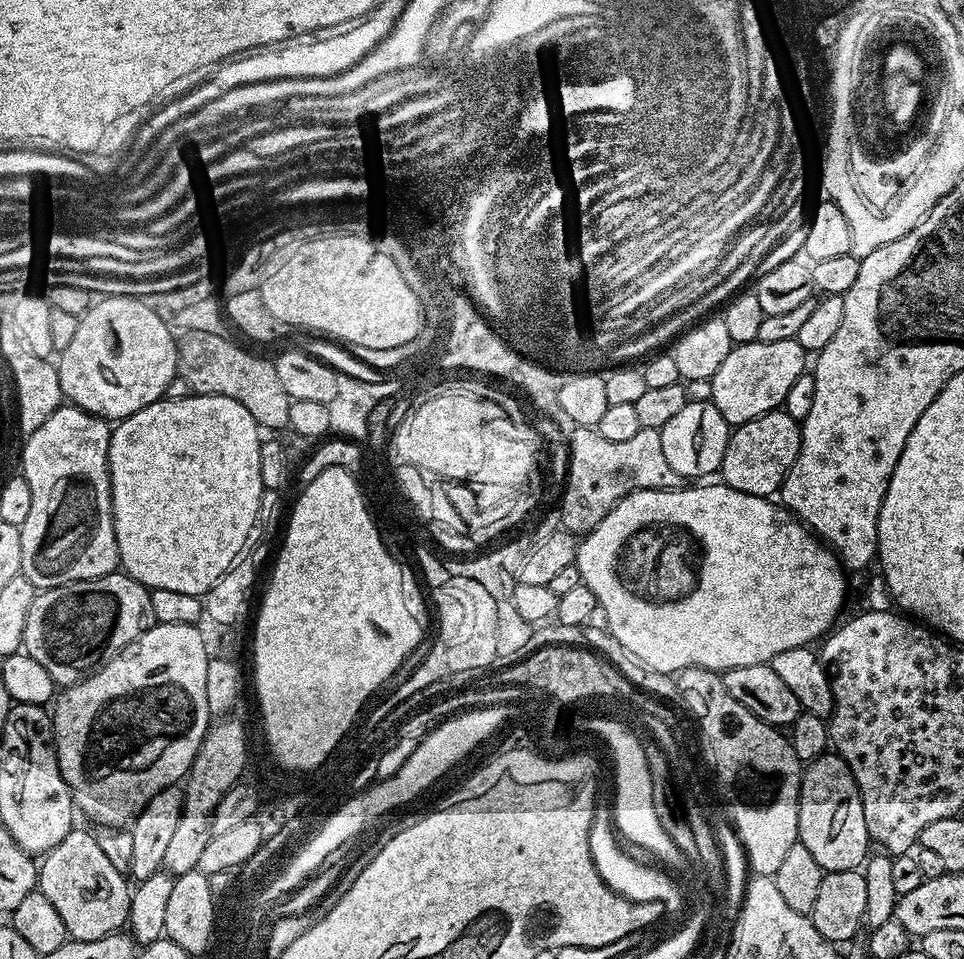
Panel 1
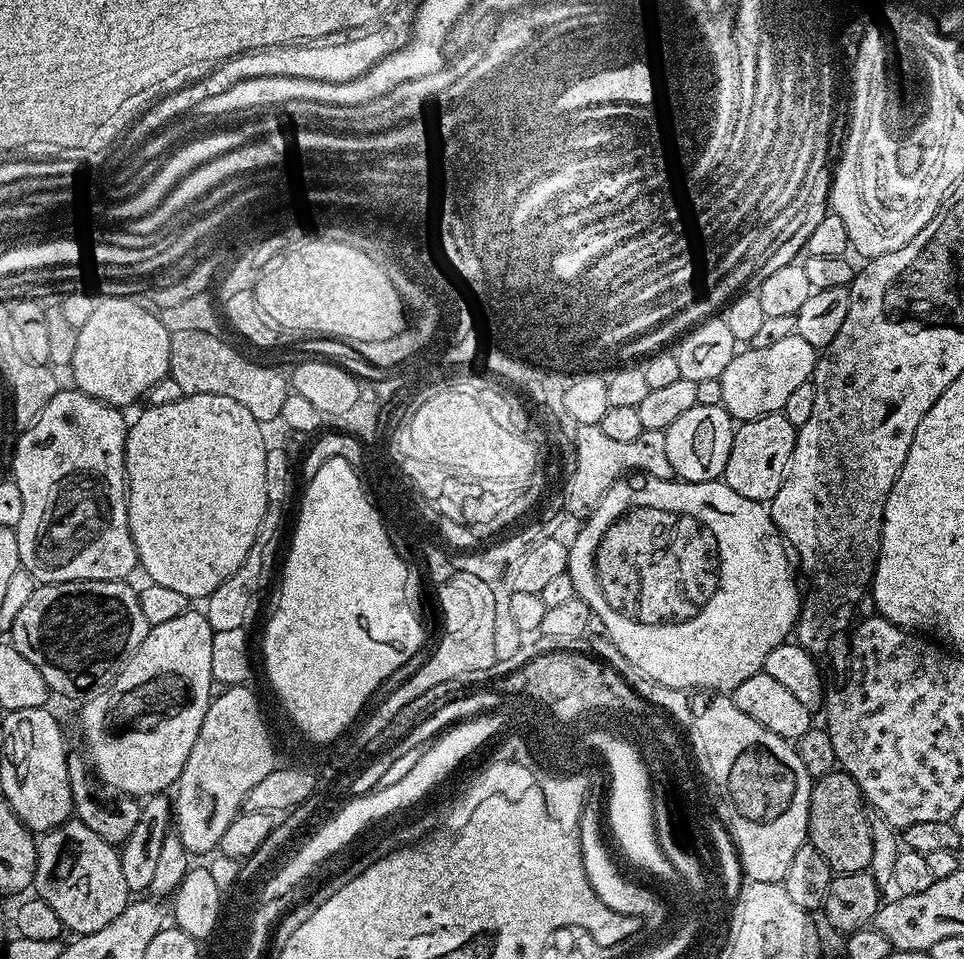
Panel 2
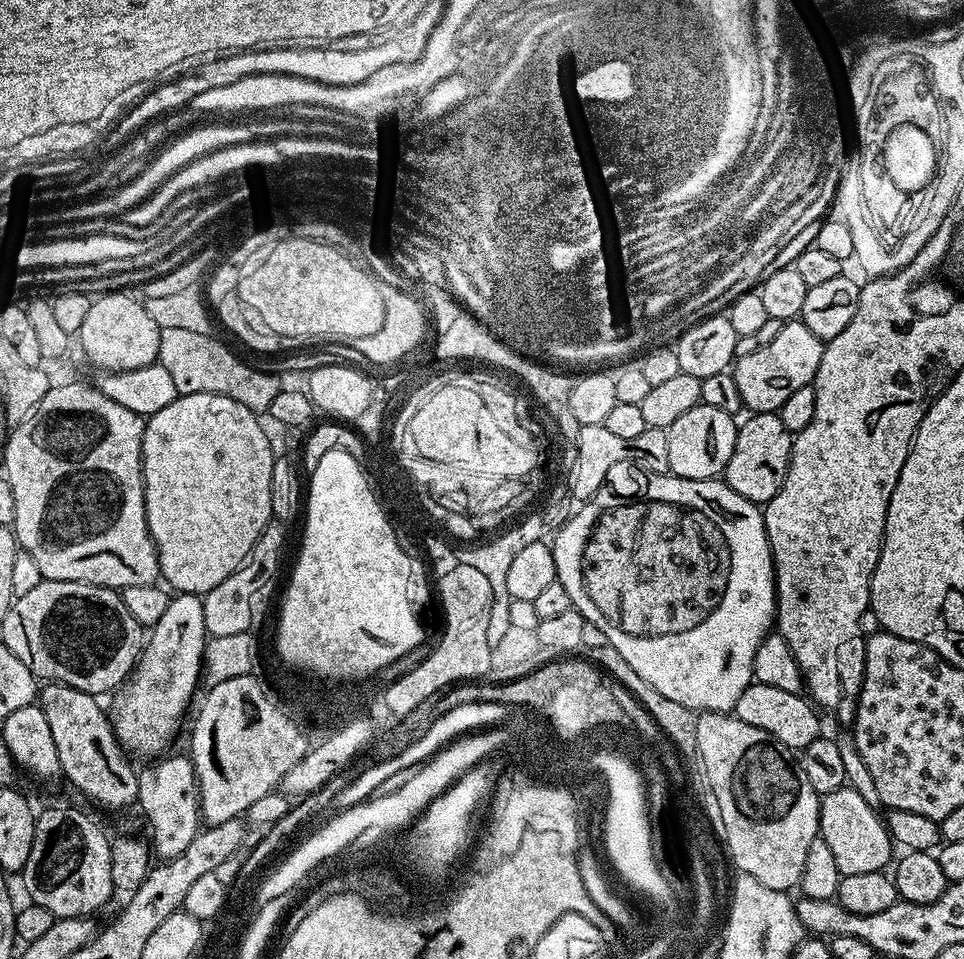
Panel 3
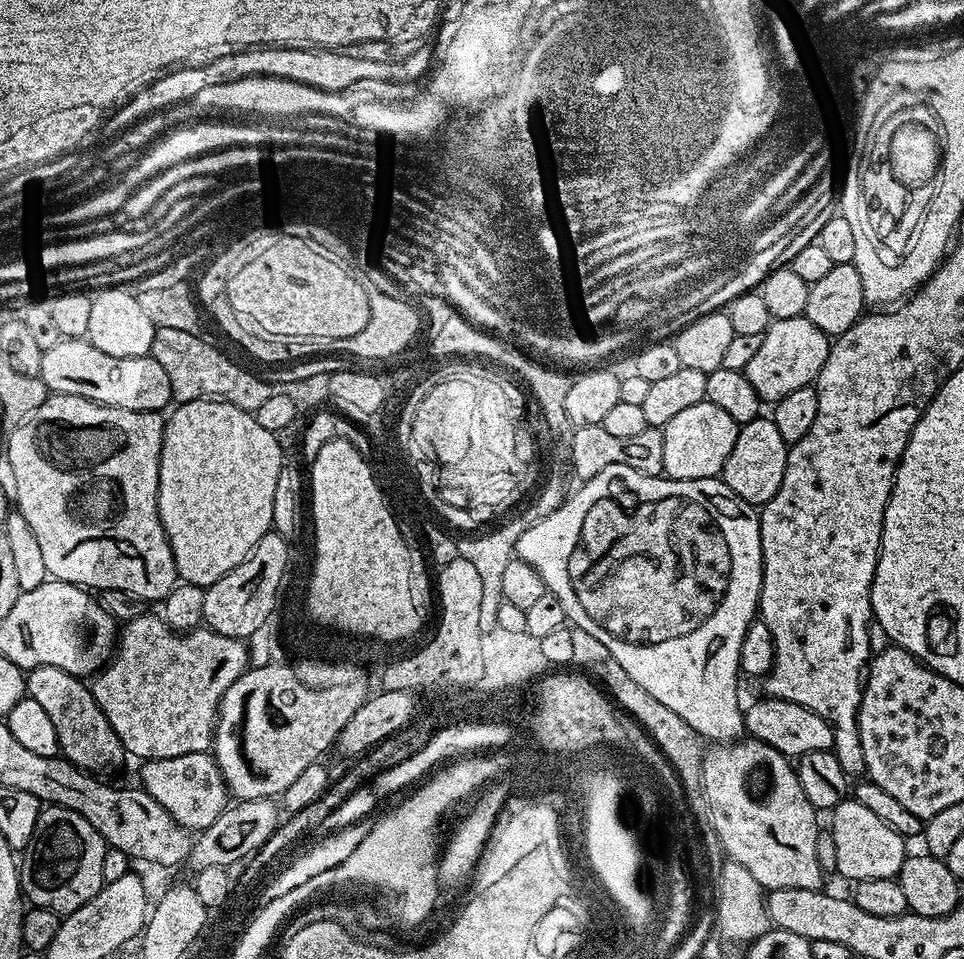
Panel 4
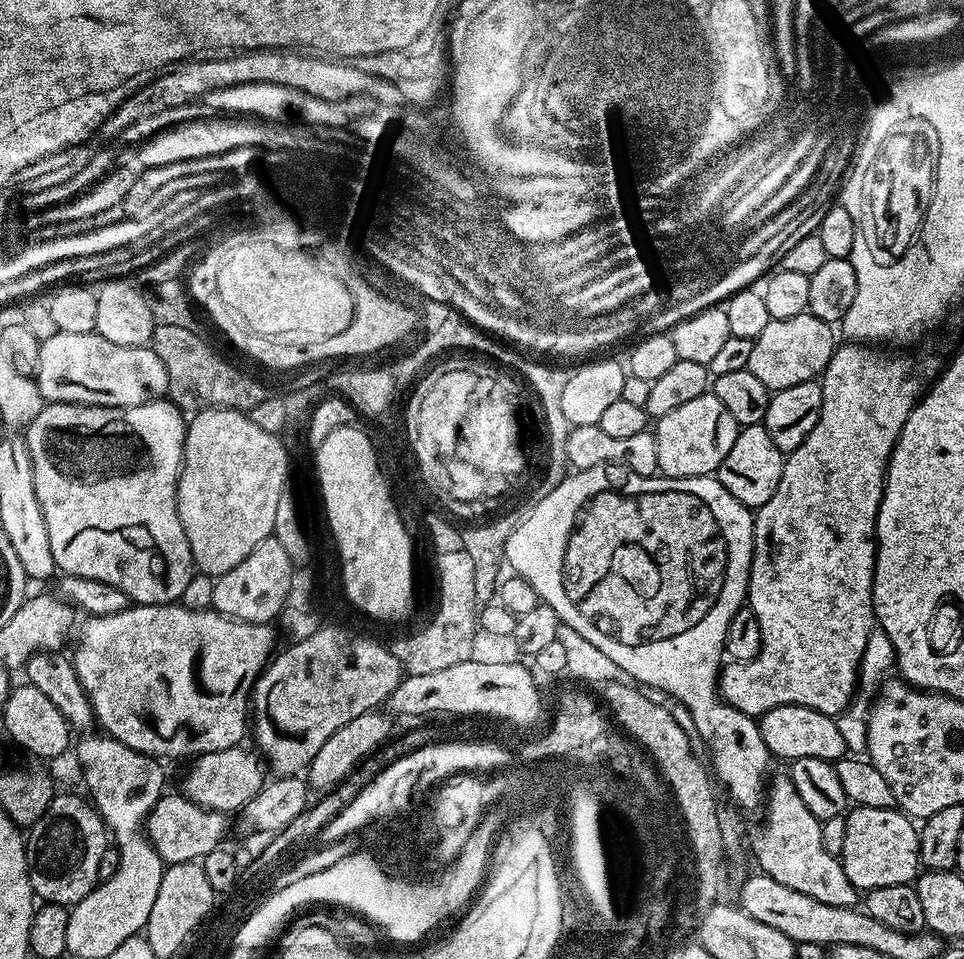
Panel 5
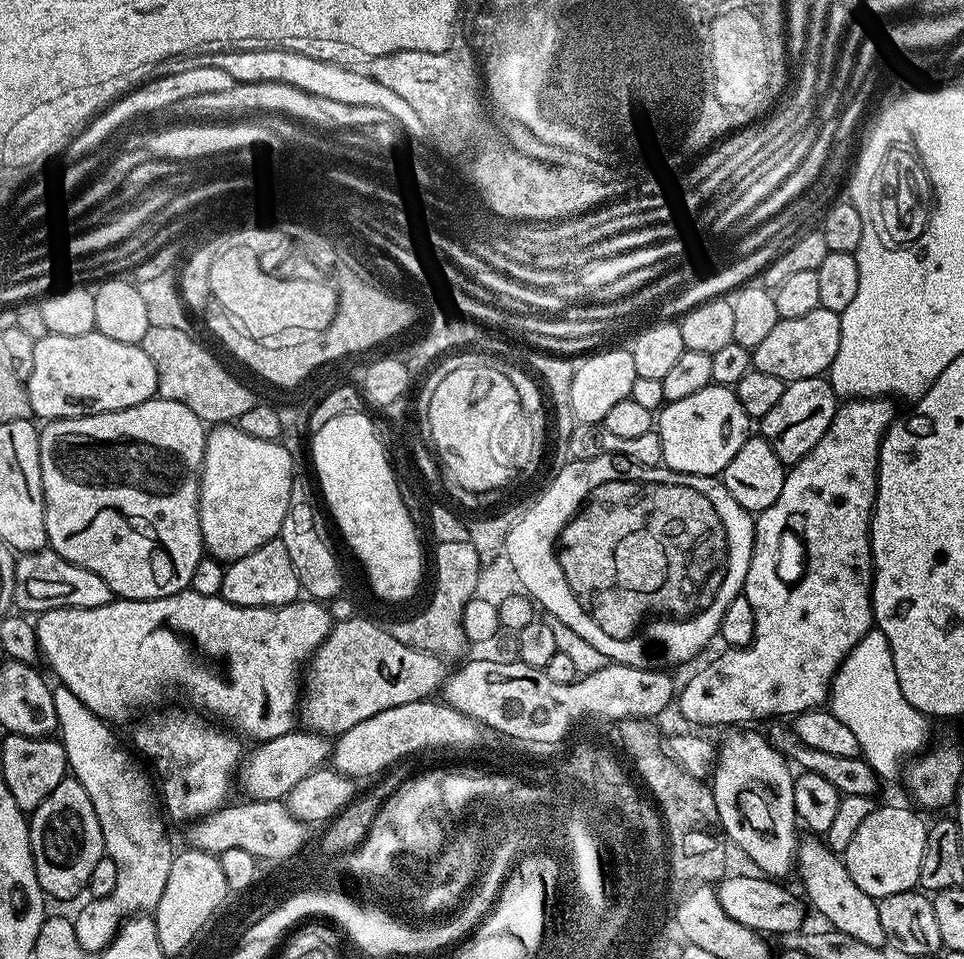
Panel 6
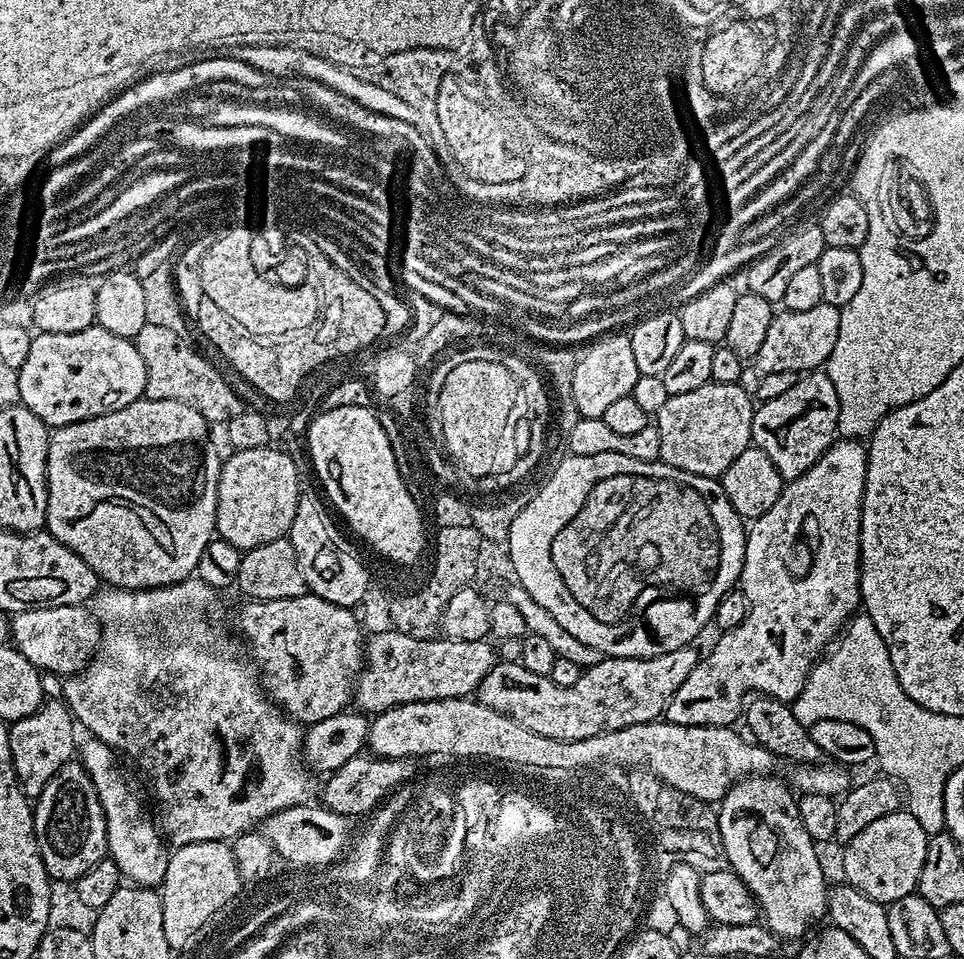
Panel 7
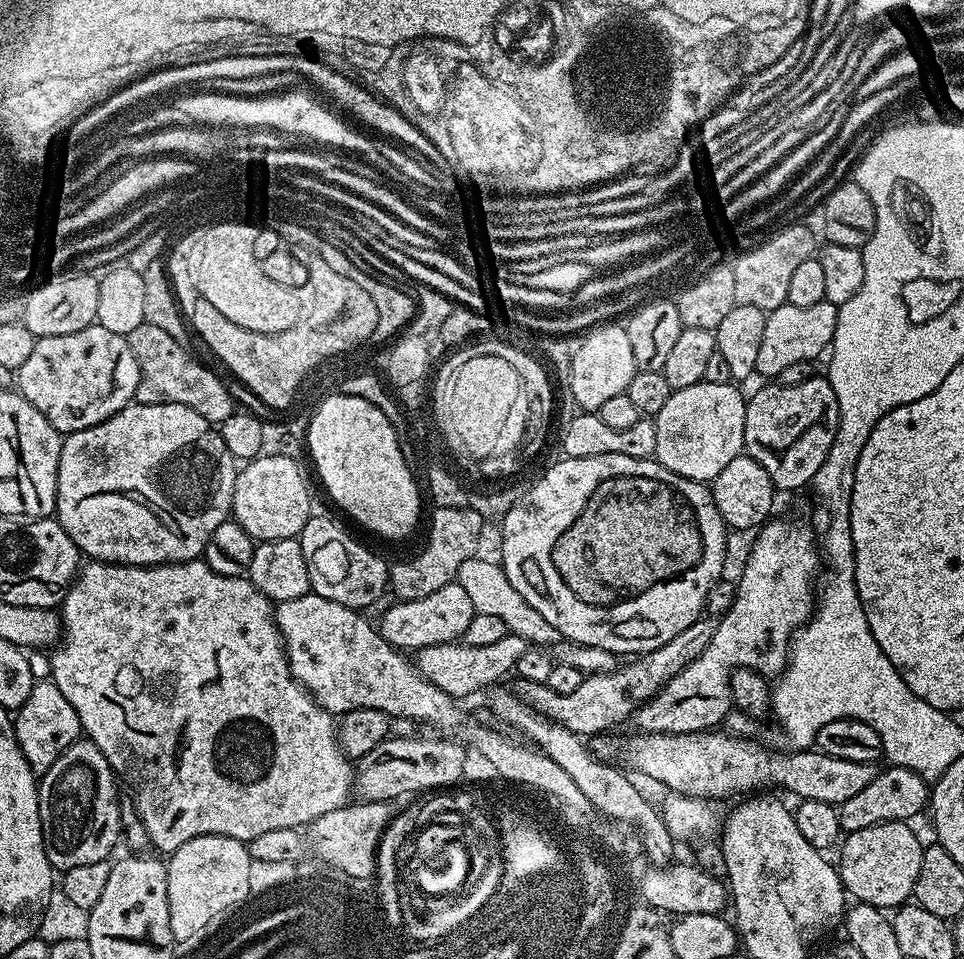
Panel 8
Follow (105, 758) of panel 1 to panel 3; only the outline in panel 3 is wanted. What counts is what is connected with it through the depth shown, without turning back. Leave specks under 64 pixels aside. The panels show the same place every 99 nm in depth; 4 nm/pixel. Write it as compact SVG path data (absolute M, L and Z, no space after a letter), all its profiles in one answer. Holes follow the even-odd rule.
M196 594L173 595L170 606L166 606L166 614L162 614L162 619L150 630L132 675L111 697L113 700L112 708L110 707L110 721L121 748L132 754L137 752L140 756L152 756L148 758L156 758L169 751L168 739L179 730L180 719L187 714L188 703L196 692L196 683L201 683L204 647L208 639L203 599Z

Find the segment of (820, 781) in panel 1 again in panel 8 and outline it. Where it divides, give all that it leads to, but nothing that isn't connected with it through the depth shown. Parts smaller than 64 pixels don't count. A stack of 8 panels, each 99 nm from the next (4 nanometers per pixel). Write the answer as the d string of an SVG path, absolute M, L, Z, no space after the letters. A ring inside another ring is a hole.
M895 820L866 826L866 830L849 832L843 837L838 848L838 871L845 893L853 901L872 904L881 910L895 910L915 893L925 845L920 844L912 827L911 823Z

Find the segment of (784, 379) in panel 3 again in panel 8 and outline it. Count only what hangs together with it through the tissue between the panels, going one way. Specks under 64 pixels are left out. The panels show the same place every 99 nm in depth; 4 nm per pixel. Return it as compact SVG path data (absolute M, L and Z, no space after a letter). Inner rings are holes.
M823 299L814 306L794 306L786 302L767 313L766 330L762 330L762 346L758 346L756 372L768 376L764 378L776 378L786 366L815 361L815 356L823 357L834 338L837 311L837 305Z

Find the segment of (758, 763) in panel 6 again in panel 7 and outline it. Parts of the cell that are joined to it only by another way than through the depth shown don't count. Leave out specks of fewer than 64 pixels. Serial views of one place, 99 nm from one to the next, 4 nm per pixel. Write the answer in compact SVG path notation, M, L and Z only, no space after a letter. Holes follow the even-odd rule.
M776 774L746 776L719 800L718 815L725 861L752 892L763 923L781 941L786 942L795 936L803 937L815 920L825 919L830 884L824 881L824 868L816 857L817 845L810 834L806 834L806 826L802 826L797 797L785 781L784 784Z

